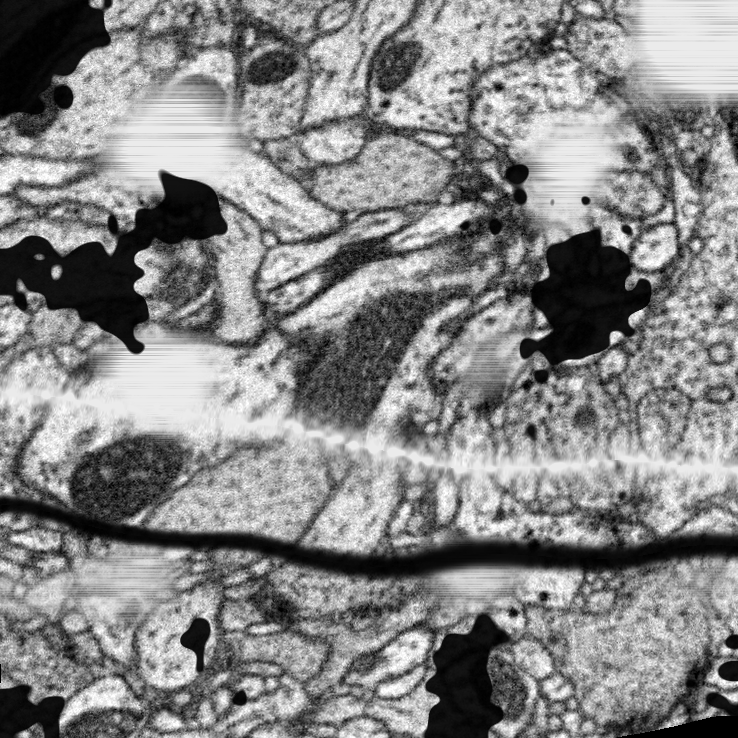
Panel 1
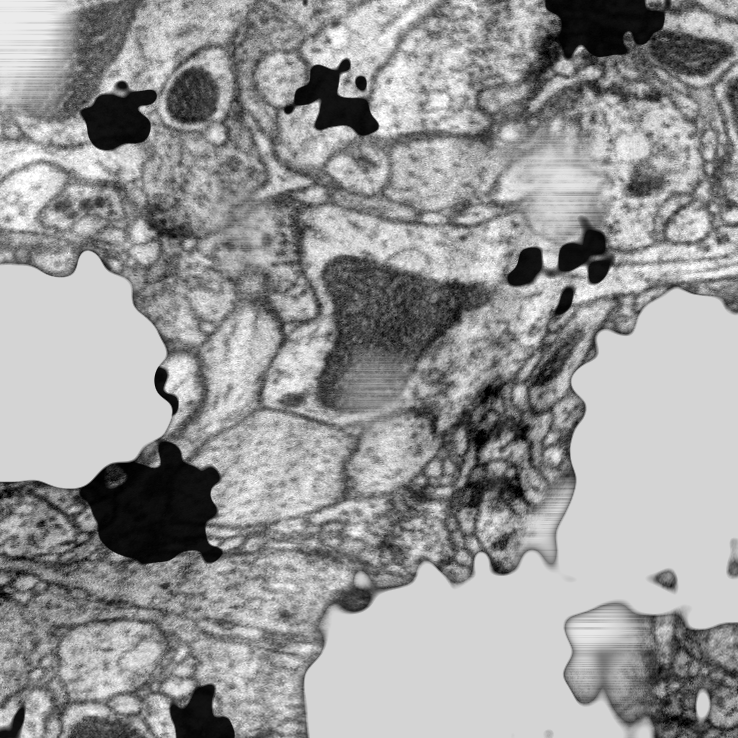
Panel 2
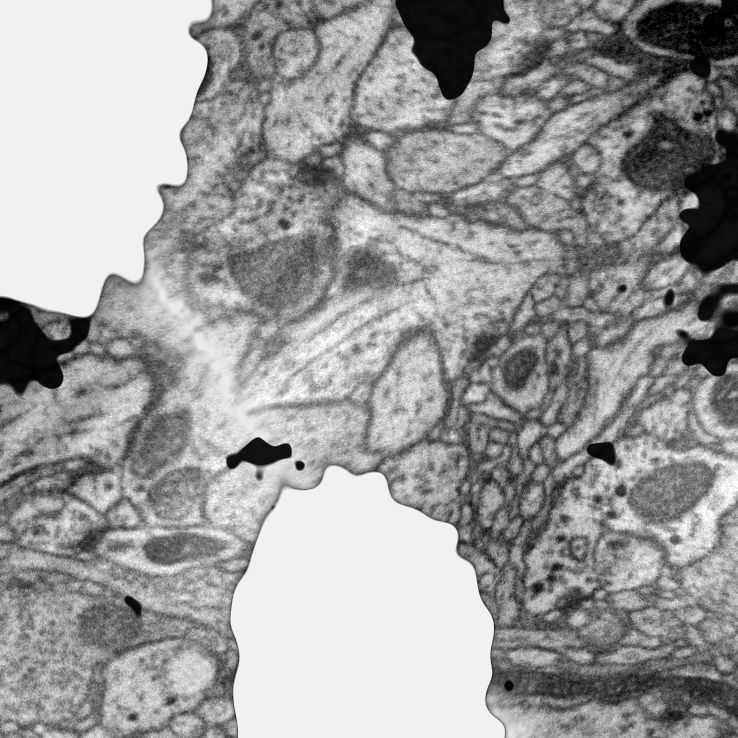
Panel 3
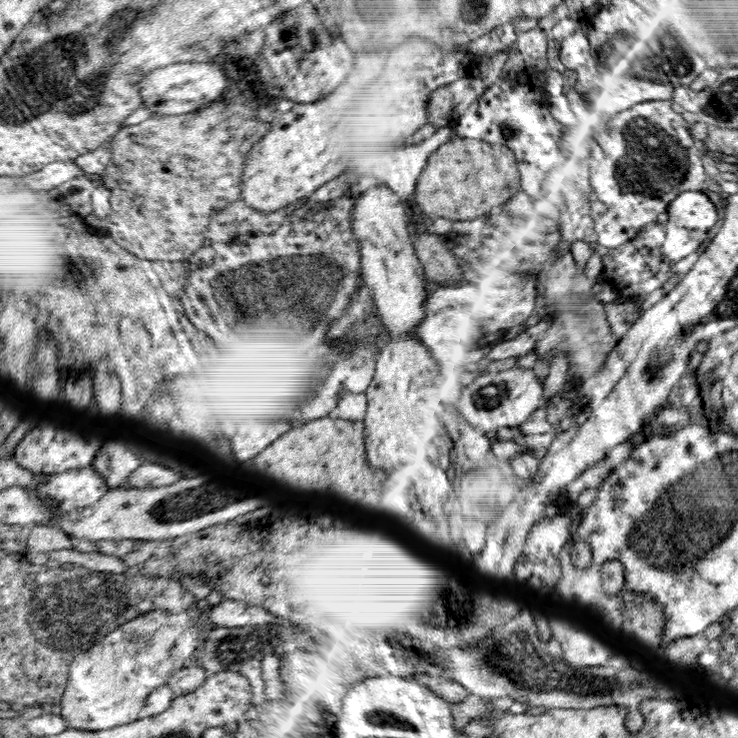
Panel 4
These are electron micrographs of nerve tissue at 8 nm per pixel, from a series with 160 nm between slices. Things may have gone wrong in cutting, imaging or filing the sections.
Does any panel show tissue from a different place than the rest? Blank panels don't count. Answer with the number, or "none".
none

